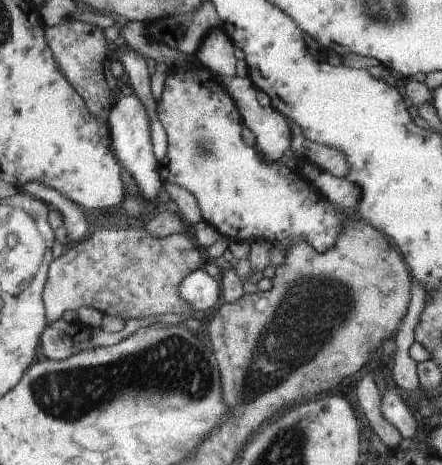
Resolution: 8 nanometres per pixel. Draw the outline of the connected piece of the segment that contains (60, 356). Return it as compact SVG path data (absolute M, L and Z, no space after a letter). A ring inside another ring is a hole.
M64 318L55 322L47 322L46 329L42 332L40 345L42 345L42 353L51 360L65 360L70 356L78 353L78 351L93 350L89 335L90 327L85 327L81 322L66 322ZM74 331L82 331L82 337L78 337L80 341L76 341L76 337L70 337Z

